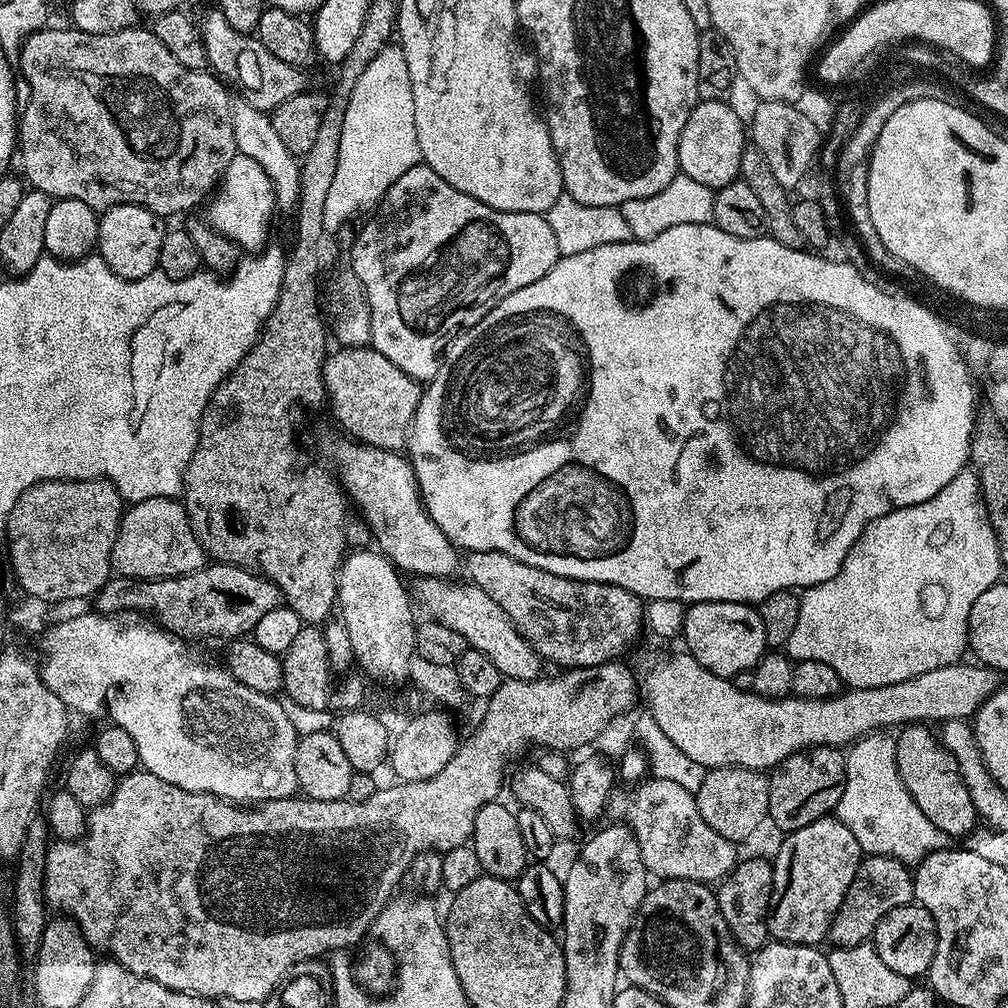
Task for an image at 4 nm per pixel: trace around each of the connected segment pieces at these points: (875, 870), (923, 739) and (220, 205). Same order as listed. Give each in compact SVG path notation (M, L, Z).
M865 855L854 874L854 882L850 882L850 890L846 890L846 898L842 898L842 906L834 914L827 939L833 940L831 943L837 948L871 941L872 931L890 910L913 903L912 877L909 865L894 857Z
M922 723L899 729L895 737L897 772L919 810L926 814L938 830L949 838L964 838L977 827L976 807L970 798L970 790L966 786L964 775L960 773L958 762L954 762L954 754L950 754L939 735L928 728L931 727L927 723Z
M237 153L228 163L213 198L208 214L212 227L226 234L245 251L256 252L265 247L270 220L276 207L272 183L258 162Z

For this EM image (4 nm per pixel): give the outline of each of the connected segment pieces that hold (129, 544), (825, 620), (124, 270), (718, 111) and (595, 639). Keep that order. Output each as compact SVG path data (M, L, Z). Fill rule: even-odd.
M162 496L155 503L145 503L143 508L144 512L125 511L124 517L120 519L120 529L112 551L112 567L121 577L132 582L137 580L169 580L175 576L185 576L191 572L197 572L199 568L205 567L205 550L200 545L199 538L194 534L188 511L184 509L183 503L179 499Z
M971 467L959 472L953 480L946 482L934 498L926 498L926 502L906 506L894 510L890 514L882 514L882 518L874 518L866 530L854 542L850 554L846 554L846 562L842 562L842 570L834 574L834 578L823 579L812 588L803 589L800 596L798 610L798 626L794 626L794 634L790 634L786 645L786 652L793 661L813 660L826 662L827 660L940 660L940 666L950 666L961 659L963 652L969 651L968 623L970 622L970 606L983 592L990 590L1001 579L1000 551L998 542L994 538L994 526L990 524L988 510L984 505L984 496L980 493L980 480Z
M119 204L103 209L99 221L96 248L114 274L127 280L137 280L157 271L158 250L162 250L162 238L166 231L165 221L161 217L137 204Z
M700 100L690 118L686 118L686 126L682 126L682 138L678 138L679 171L713 190L738 179L746 147L745 121L744 124L740 121L739 114L730 105L722 100Z
M468 552L466 558L468 561L465 564L463 561L462 568L468 571L467 579L486 590L486 594L490 594L490 598L502 606L506 618L510 618L520 635L532 643L541 661L553 660L561 664L561 669L589 668L615 661L623 657L620 655L639 638L640 630L645 627L645 601L635 592L622 590L622 586L617 584L599 584L555 576L501 552Z

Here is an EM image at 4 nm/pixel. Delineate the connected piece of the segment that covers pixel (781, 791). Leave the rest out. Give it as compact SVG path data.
M839 747L803 748L771 769L768 776L768 820L787 834L810 826L818 818L835 813L846 786L845 753Z

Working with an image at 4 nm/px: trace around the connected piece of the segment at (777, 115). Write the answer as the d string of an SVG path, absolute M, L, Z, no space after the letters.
M766 100L757 103L756 113L750 120L751 143L770 162L770 170L774 170L774 178L782 182L782 186L789 190L796 190L813 167L812 159L816 156L816 147L822 141L822 135L813 123L800 114L795 103L786 100Z

